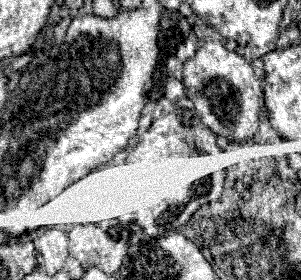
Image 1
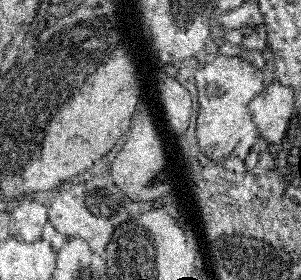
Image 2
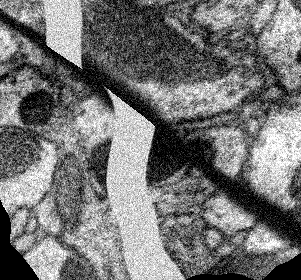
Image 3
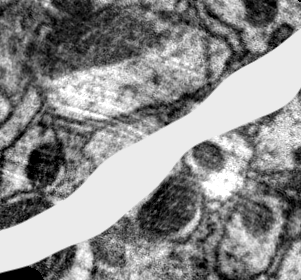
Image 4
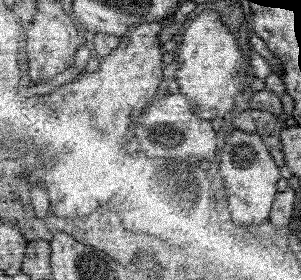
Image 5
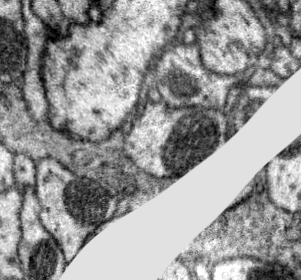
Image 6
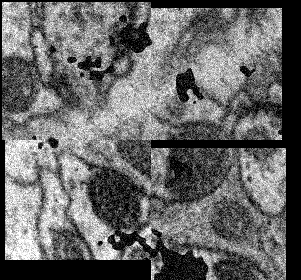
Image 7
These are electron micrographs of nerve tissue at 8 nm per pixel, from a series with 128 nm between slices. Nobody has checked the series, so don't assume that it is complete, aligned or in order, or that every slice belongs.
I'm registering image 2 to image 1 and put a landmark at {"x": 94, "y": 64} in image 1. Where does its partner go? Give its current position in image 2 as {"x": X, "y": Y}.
{"x": 83, "y": 50}

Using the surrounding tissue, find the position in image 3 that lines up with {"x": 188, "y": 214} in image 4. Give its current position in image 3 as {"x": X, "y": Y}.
{"x": 179, "y": 170}

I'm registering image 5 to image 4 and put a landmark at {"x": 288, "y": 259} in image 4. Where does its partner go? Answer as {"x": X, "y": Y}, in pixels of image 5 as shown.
{"x": 289, "y": 158}

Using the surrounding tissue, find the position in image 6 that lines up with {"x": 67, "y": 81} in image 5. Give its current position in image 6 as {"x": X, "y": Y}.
{"x": 74, "y": 12}

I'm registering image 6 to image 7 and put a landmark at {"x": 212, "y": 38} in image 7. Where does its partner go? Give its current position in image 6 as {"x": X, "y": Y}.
{"x": 233, "y": 3}

